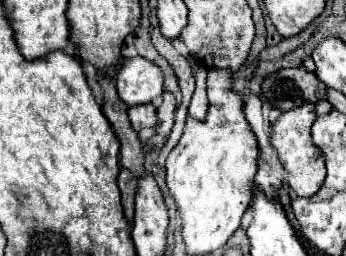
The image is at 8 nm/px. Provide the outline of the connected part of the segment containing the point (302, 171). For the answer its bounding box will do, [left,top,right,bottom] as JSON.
[270,103,326,197]

